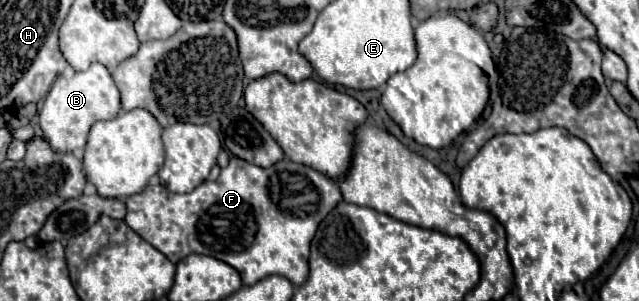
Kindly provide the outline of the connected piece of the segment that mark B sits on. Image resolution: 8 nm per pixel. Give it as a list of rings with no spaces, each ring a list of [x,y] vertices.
[[[91,64],[85,72],[75,72],[71,78],[59,76],[47,98],[43,100],[43,108],[38,114],[38,122],[53,150],[73,152],[75,148],[85,148],[89,128],[97,120],[111,120],[121,112],[119,90],[103,64]]]

